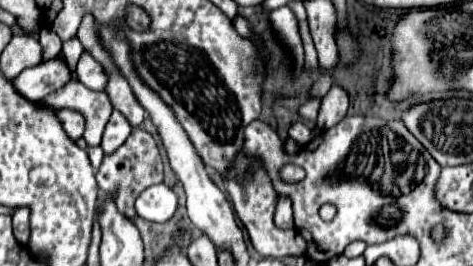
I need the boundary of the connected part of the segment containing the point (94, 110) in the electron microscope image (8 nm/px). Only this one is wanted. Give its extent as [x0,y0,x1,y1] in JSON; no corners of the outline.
[44,80,112,146]

